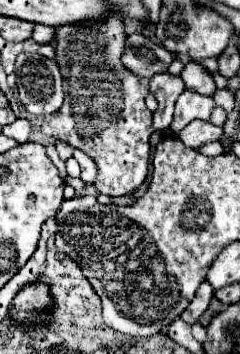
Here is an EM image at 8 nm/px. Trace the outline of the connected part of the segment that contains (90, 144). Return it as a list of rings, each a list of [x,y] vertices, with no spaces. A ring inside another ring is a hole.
[[[109,16],[101,22],[83,22],[77,26],[59,26],[55,52],[57,66],[63,74],[65,102],[59,112],[45,116],[43,134],[49,134],[57,140],[71,144],[73,148],[83,150],[97,164],[97,178],[93,182],[95,190],[105,196],[127,196],[133,194],[145,180],[149,168],[149,140],[153,134],[153,114],[145,106],[145,96],[149,94],[149,80],[139,78],[123,68],[121,54],[125,50],[125,30],[123,20]]]

